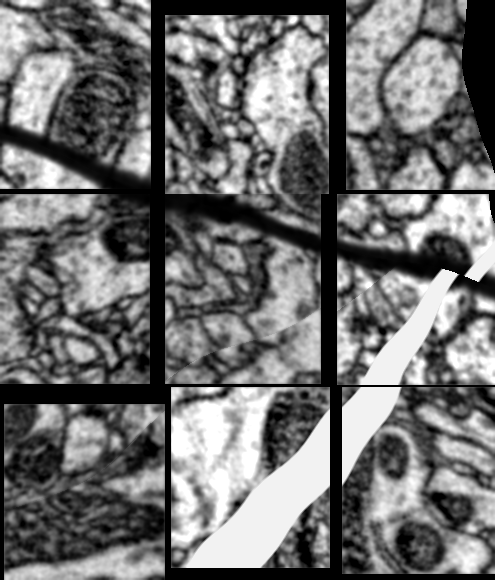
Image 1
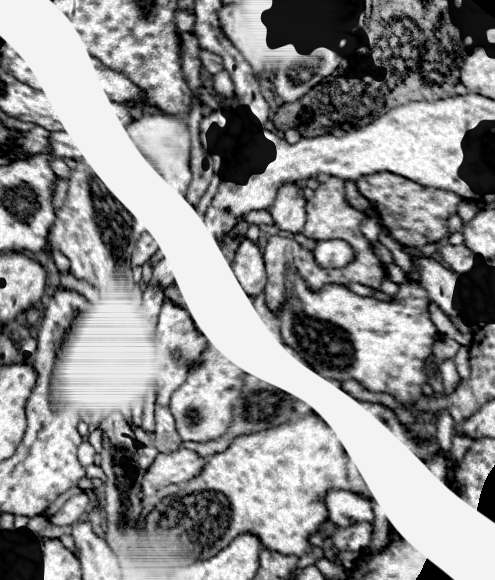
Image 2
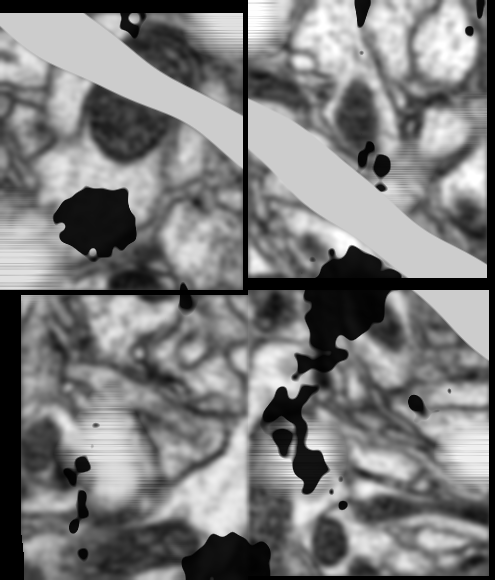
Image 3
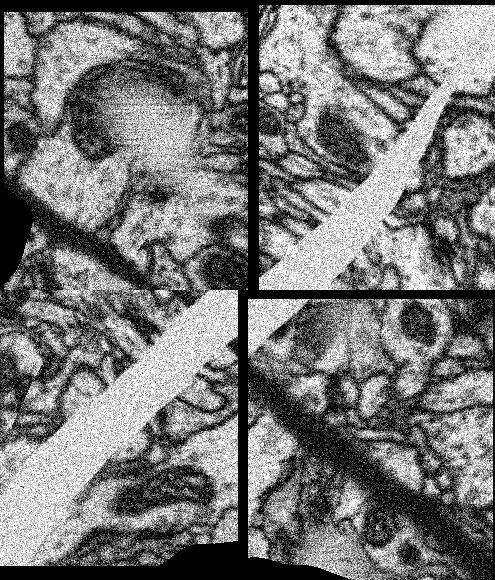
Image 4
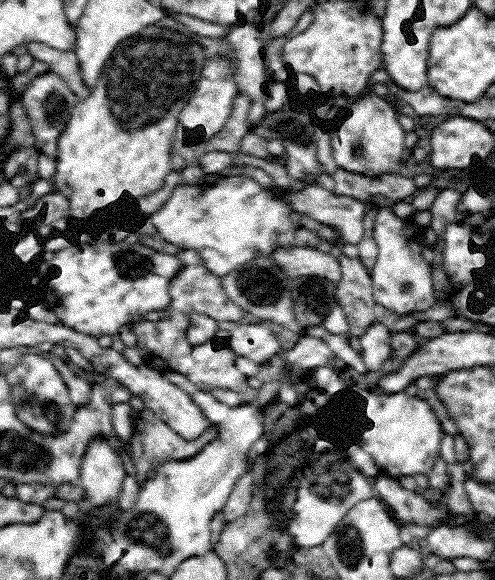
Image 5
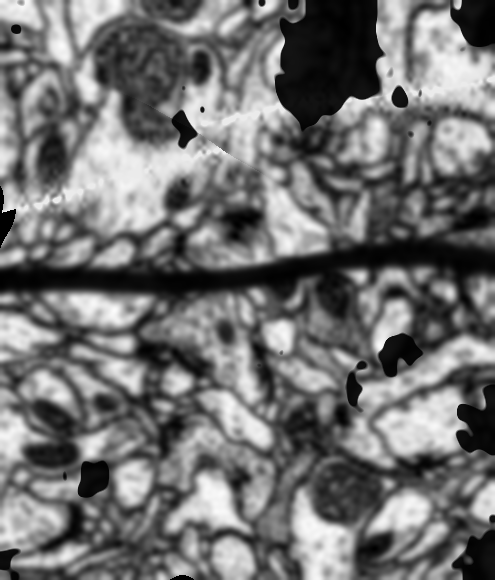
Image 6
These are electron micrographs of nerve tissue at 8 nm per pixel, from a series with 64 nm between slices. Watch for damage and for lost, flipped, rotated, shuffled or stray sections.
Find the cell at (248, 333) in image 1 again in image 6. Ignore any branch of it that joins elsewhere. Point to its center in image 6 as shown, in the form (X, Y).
(282, 335)

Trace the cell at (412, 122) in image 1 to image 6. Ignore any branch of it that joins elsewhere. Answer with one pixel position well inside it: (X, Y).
(451, 52)

